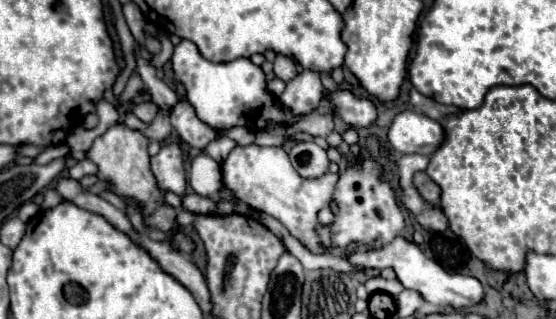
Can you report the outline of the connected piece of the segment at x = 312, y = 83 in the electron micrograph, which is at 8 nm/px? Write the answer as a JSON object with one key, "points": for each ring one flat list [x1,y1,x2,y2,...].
{"points":[[302,71,296,79,292,79,284,93,278,97,280,105,290,109,294,117,312,113,322,99,322,83,320,75,314,71]]}

